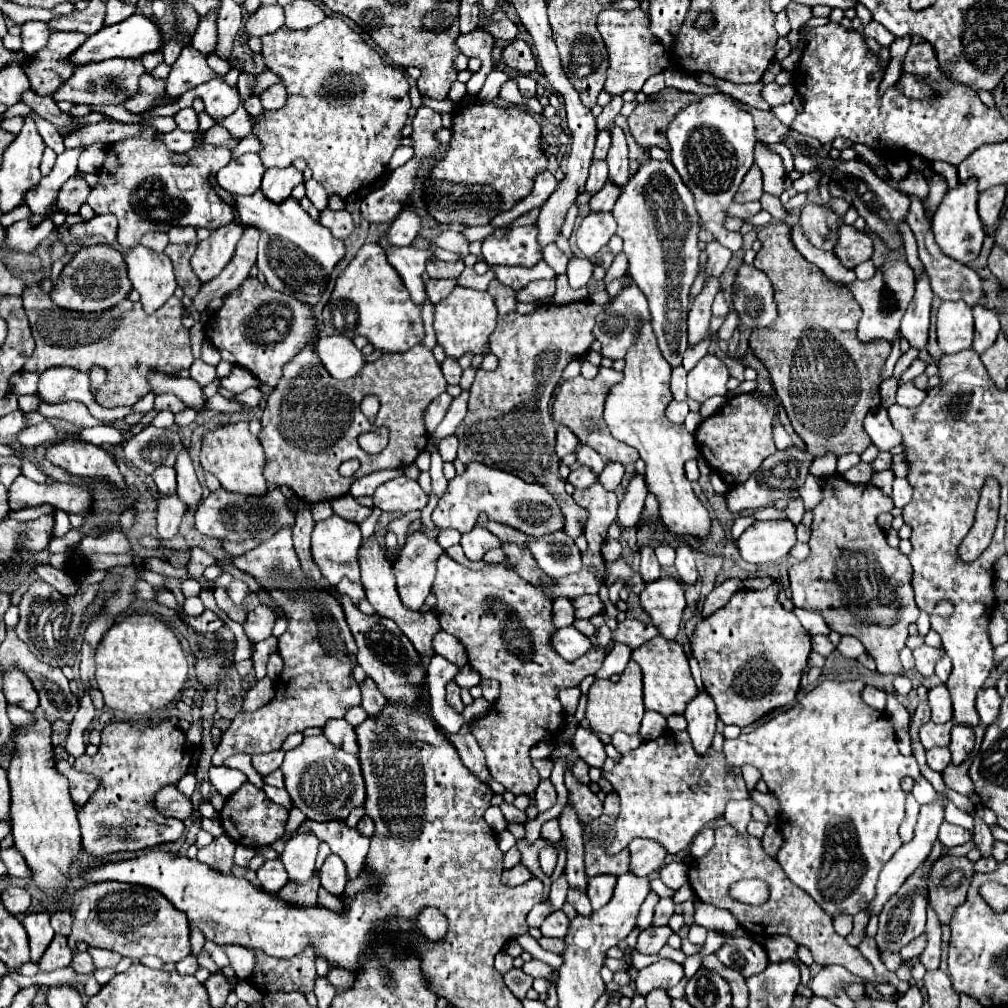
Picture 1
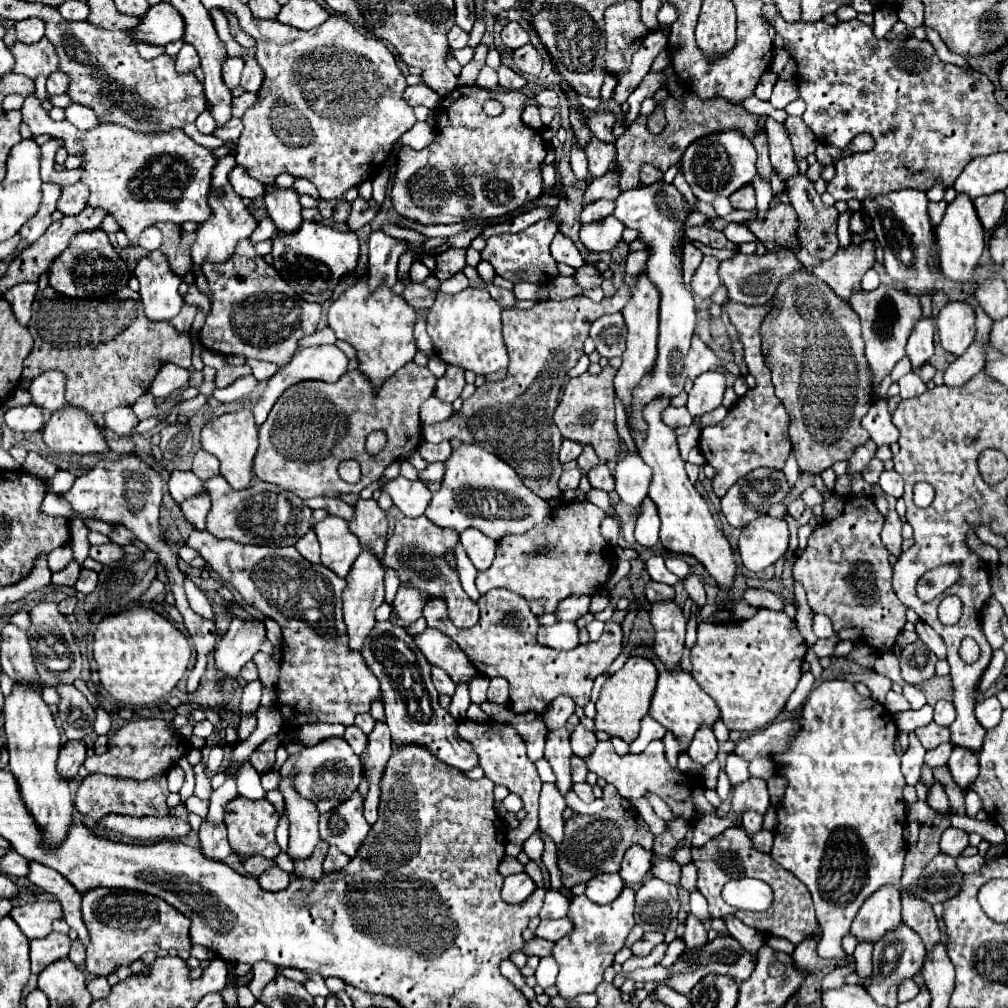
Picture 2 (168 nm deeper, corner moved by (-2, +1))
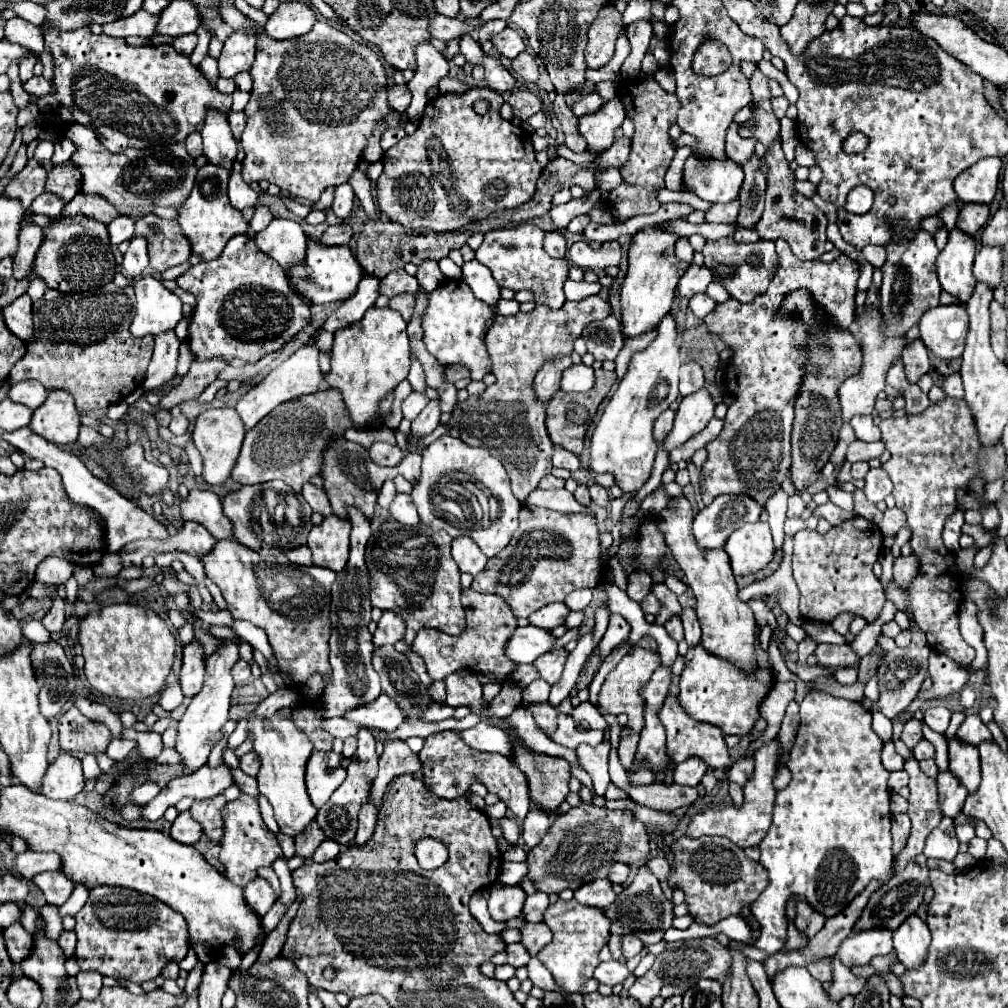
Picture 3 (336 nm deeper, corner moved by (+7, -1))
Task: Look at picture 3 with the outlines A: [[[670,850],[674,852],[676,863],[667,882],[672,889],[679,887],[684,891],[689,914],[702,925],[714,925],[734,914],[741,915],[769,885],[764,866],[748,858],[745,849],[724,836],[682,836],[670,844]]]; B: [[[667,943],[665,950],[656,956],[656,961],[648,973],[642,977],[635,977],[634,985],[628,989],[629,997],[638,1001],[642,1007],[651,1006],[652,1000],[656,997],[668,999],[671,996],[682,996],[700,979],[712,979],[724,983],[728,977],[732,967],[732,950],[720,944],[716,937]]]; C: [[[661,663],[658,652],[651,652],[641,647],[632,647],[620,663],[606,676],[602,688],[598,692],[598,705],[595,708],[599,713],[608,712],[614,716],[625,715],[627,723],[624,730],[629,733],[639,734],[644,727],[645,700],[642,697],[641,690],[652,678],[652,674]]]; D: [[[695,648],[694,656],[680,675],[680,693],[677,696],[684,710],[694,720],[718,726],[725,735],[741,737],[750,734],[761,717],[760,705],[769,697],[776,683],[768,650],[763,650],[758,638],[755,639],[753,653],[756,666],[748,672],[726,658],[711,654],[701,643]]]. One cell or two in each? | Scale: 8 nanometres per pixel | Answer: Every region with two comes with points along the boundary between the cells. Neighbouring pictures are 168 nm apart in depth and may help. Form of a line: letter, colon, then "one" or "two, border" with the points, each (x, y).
A: one
B: one
C: one
D: one

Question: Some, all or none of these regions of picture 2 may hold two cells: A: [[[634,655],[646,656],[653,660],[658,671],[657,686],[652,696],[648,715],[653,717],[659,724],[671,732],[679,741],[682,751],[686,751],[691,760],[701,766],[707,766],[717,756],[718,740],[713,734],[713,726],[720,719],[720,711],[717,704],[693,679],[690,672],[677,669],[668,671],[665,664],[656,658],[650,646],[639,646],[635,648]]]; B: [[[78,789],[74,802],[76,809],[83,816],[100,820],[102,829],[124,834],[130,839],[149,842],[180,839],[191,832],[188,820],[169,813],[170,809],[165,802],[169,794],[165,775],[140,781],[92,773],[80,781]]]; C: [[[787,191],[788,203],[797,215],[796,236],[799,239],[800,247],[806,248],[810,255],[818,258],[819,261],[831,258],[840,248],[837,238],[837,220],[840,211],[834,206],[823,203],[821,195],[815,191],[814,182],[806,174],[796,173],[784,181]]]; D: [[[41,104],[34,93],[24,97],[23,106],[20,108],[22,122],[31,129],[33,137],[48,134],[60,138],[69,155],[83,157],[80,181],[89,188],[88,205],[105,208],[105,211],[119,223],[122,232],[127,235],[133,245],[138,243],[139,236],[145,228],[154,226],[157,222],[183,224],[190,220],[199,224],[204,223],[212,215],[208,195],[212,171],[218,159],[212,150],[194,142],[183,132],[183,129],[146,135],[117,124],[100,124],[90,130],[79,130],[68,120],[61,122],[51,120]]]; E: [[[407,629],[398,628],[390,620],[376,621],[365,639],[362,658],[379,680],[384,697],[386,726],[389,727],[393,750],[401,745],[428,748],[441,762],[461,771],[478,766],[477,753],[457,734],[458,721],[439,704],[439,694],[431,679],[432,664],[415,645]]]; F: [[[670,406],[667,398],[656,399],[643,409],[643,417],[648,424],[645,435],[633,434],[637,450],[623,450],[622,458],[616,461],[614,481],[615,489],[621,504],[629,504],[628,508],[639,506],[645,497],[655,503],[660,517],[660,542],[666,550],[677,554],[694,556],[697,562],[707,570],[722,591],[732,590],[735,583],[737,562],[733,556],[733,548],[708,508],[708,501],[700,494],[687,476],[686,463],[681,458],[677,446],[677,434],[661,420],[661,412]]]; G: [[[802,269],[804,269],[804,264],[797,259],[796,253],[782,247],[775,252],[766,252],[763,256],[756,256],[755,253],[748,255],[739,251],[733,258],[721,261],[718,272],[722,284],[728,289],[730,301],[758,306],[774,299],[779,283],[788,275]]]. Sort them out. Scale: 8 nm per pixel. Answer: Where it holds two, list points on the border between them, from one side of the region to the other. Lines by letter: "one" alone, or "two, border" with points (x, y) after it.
A: two, border (711, 729), (705, 724), (701, 726), (694, 733), (688, 748), (685, 750)
B: two, border (170, 815), (162, 817), (151, 815), (135, 817), (108, 813), (99, 819)
C: one
D: one
E: one
F: two, border (638, 451), (640, 457), (651, 471), (648, 496)
G: one

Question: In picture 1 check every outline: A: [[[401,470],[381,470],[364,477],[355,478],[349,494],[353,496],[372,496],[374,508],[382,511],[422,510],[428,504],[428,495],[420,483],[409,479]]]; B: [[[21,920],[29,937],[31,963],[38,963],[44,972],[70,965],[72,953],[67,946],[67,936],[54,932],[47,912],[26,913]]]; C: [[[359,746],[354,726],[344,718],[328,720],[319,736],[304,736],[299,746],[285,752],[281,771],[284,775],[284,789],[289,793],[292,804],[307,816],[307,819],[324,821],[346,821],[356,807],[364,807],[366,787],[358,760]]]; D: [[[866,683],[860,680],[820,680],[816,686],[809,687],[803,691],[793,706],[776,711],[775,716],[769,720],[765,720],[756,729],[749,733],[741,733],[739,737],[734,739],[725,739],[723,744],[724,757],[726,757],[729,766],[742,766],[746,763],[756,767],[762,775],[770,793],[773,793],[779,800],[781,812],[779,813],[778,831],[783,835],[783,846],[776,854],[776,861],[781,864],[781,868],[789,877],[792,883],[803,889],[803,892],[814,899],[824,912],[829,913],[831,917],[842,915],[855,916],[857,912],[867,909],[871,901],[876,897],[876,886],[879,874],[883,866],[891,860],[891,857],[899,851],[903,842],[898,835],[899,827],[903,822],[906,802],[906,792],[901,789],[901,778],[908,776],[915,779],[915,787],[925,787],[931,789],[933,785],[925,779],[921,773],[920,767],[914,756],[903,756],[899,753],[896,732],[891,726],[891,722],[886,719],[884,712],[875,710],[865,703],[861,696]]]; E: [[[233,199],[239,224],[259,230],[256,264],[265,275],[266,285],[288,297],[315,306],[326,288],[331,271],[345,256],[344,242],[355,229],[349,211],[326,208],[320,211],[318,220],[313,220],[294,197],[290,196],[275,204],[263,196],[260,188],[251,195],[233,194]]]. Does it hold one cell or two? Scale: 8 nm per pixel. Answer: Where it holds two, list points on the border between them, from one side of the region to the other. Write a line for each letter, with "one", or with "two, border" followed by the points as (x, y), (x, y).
A: two, border (403, 475), (396, 475), (383, 482), (374, 491), (372, 496)
B: two, border (55, 933), (46, 948), (38, 962)
C: two, border (322, 733), (332, 744), (357, 756)
D: one
E: two, border (318, 219), (334, 236), (343, 242)

